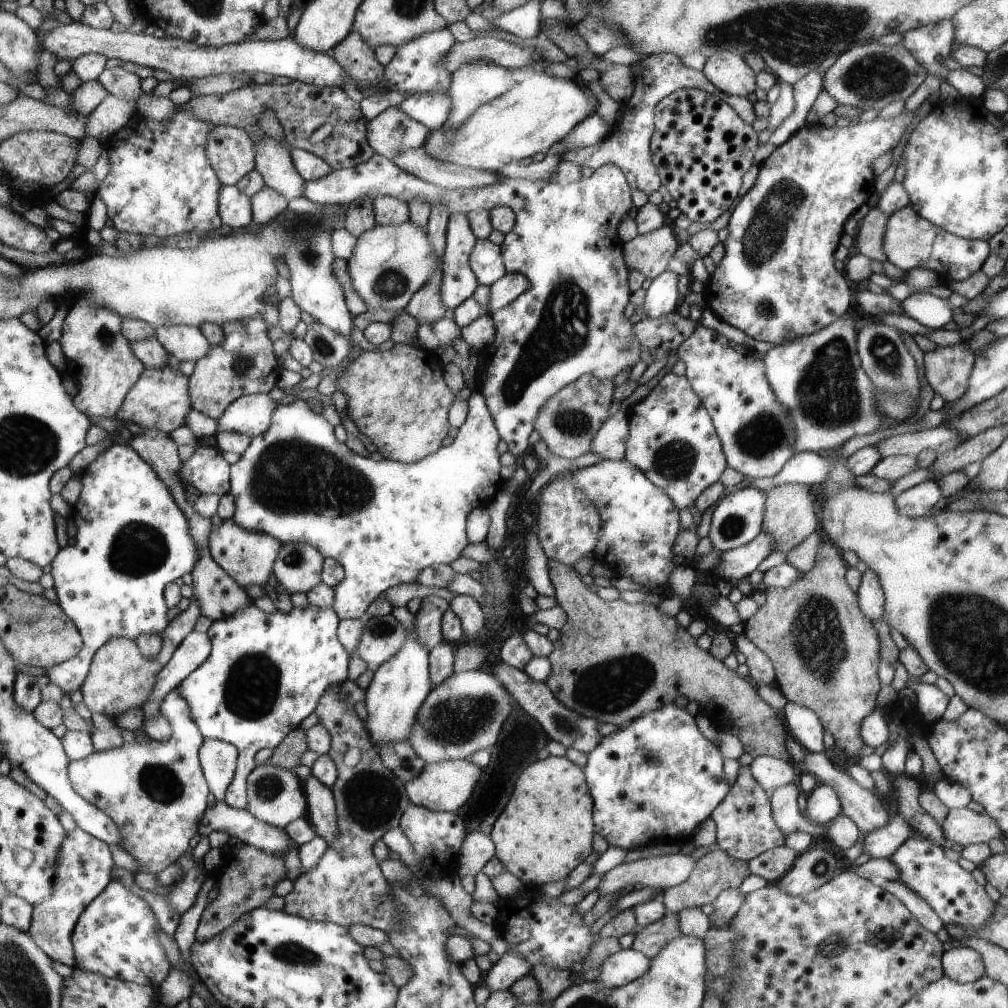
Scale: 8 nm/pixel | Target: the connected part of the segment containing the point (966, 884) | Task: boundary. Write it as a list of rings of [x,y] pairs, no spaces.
[[[912,836],[902,842],[893,854],[888,856],[888,861],[896,868],[898,878],[909,890],[915,891],[938,914],[943,924],[969,925],[981,928],[988,924],[988,918],[995,913],[995,903],[989,899],[983,887],[971,877],[971,873],[965,871],[955,861],[949,861],[943,855],[944,848],[933,846],[925,840]]]

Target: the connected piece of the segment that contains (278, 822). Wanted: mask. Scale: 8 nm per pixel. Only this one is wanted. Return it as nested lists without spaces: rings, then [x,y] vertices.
[[[259,765],[248,778],[248,796],[251,814],[270,825],[285,829],[298,818],[307,817],[308,798],[303,780],[295,770],[284,769],[275,765]]]

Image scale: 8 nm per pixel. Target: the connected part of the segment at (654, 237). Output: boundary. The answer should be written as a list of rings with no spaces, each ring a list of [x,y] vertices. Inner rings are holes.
[[[661,224],[643,234],[635,235],[625,241],[624,257],[628,267],[636,268],[645,278],[660,275],[673,252],[678,248],[676,229],[670,224]]]

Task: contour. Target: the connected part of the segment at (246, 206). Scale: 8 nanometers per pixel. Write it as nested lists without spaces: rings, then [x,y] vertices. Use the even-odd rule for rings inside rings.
[[[237,185],[224,186],[220,194],[220,215],[233,230],[251,226],[254,219],[252,197]]]

